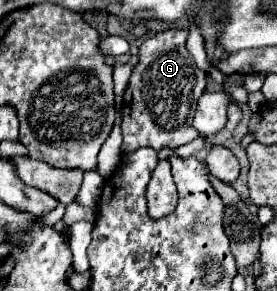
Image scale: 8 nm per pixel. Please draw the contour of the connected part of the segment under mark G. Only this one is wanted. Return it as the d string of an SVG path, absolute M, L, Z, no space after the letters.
M166 29L140 45L140 61L132 67L128 87L124 91L122 113L122 153L134 153L140 147L180 147L200 137L192 127L192 111L206 87L206 73L198 69L186 49L186 31Z

